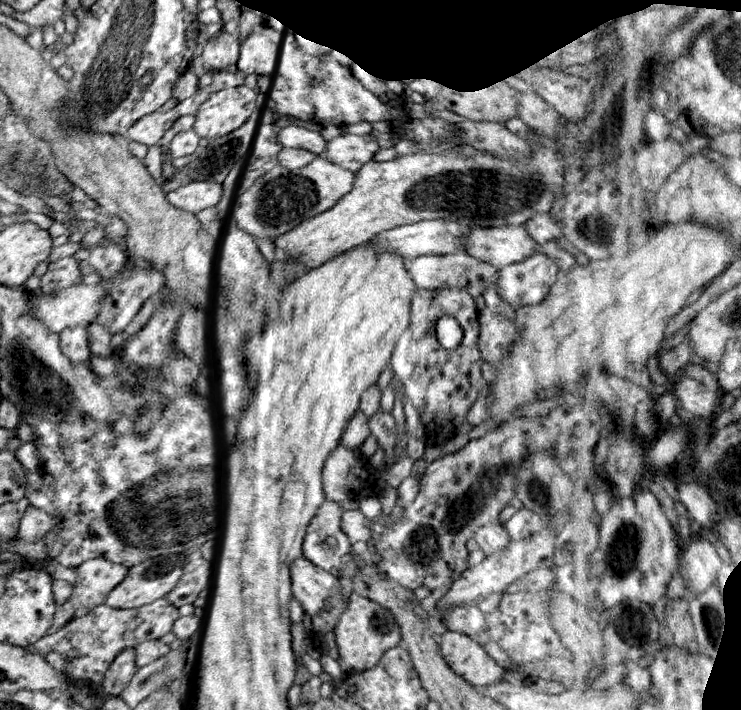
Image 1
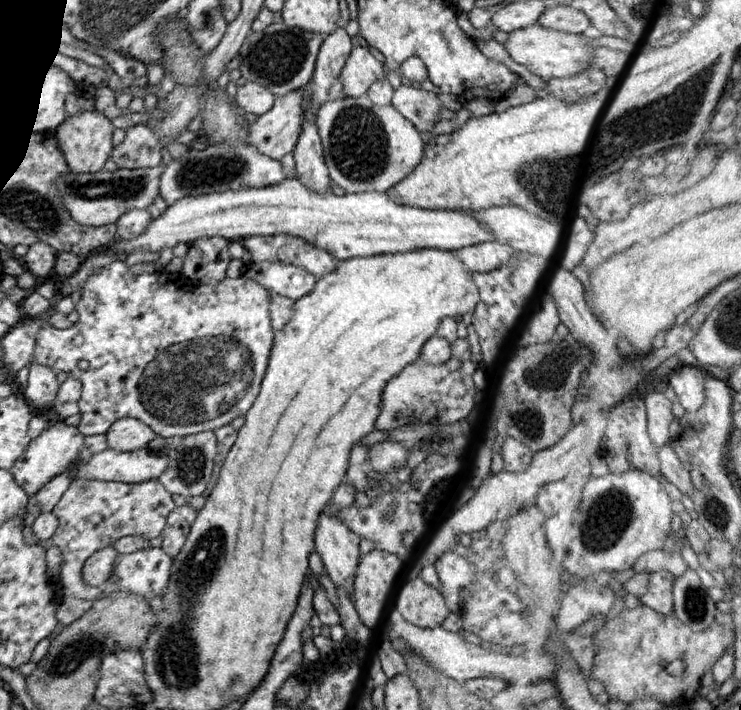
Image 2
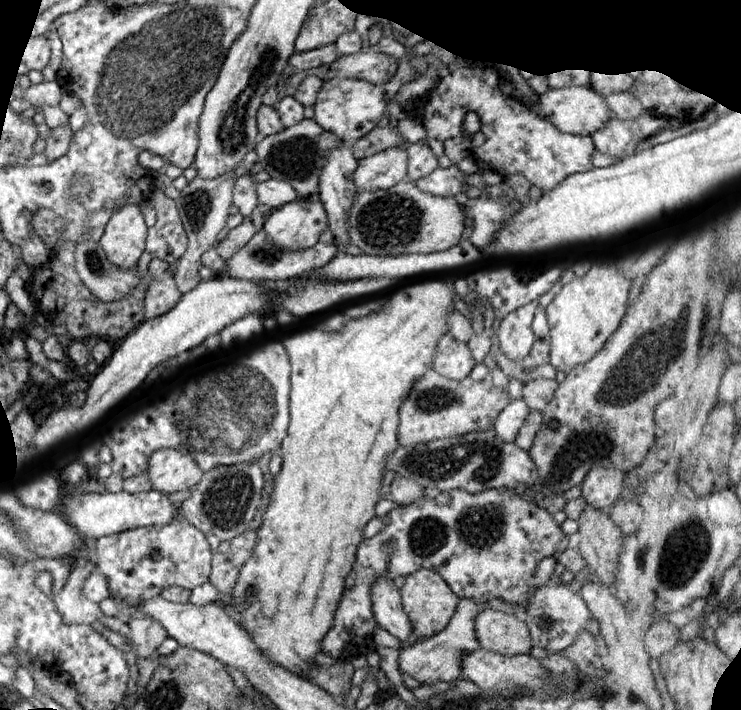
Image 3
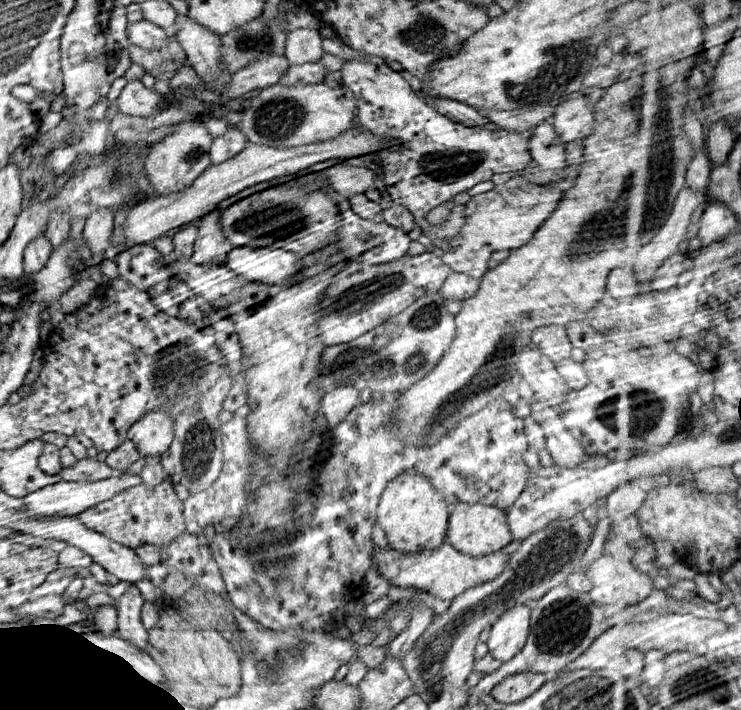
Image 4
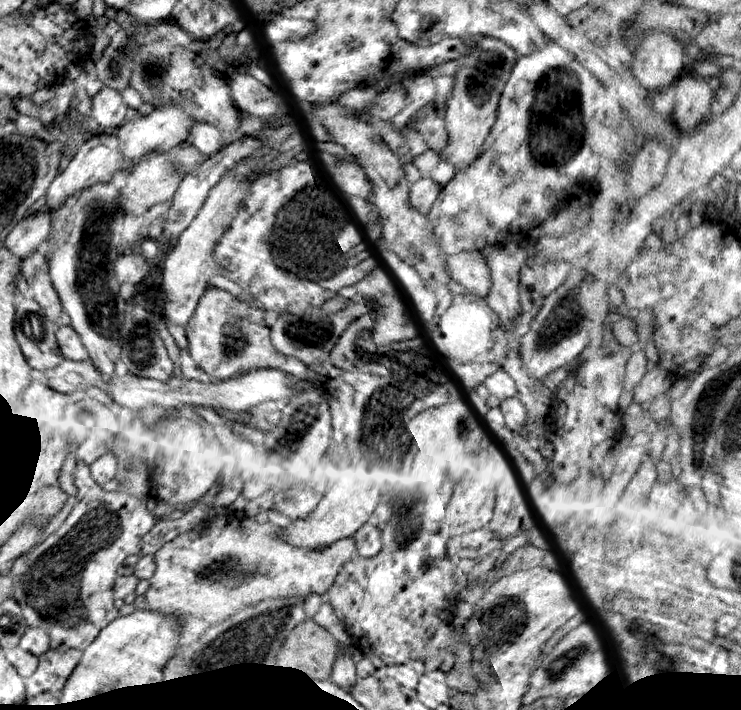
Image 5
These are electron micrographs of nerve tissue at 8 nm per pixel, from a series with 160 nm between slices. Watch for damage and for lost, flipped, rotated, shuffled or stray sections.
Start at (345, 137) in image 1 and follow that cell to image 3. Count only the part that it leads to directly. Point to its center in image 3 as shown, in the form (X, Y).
(448, 182)

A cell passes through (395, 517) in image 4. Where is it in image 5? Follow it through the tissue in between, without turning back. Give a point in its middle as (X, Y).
(438, 445)

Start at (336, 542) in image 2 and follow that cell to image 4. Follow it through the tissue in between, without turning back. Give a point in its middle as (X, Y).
(445, 574)

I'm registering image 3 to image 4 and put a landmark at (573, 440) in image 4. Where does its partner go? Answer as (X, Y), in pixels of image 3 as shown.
(598, 574)

